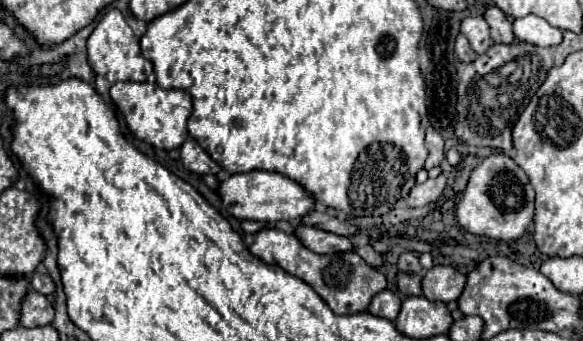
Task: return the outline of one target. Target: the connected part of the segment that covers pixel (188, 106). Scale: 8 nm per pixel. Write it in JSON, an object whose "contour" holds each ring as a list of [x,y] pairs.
{"contour":[[[116,82],[110,88],[110,98],[124,112],[132,134],[144,142],[162,150],[170,150],[178,148],[180,142],[188,138],[186,120],[192,110],[192,96],[186,90],[164,90],[150,82]]]}

